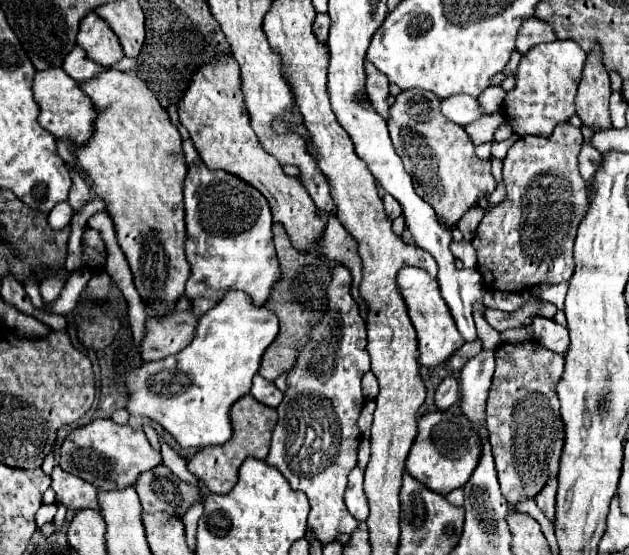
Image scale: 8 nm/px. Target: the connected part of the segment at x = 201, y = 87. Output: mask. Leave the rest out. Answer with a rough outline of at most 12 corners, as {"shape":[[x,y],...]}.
{"shape":[[232,57],[198,65],[178,115],[202,161],[254,185],[292,245],[326,223],[250,127]]}

